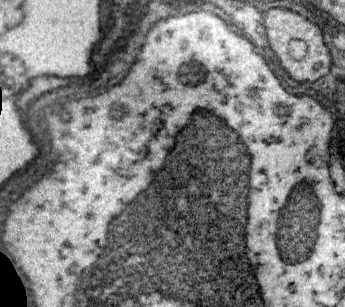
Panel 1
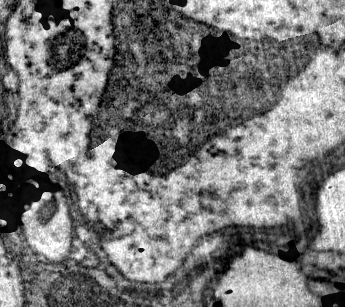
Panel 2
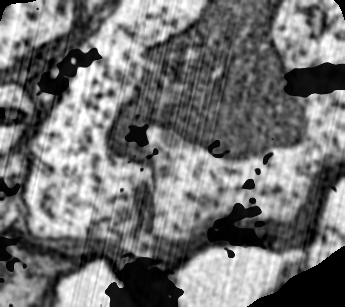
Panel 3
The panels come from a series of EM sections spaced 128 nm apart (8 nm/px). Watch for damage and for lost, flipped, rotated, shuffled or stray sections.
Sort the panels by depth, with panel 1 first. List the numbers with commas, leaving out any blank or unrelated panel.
1, 2, 3

